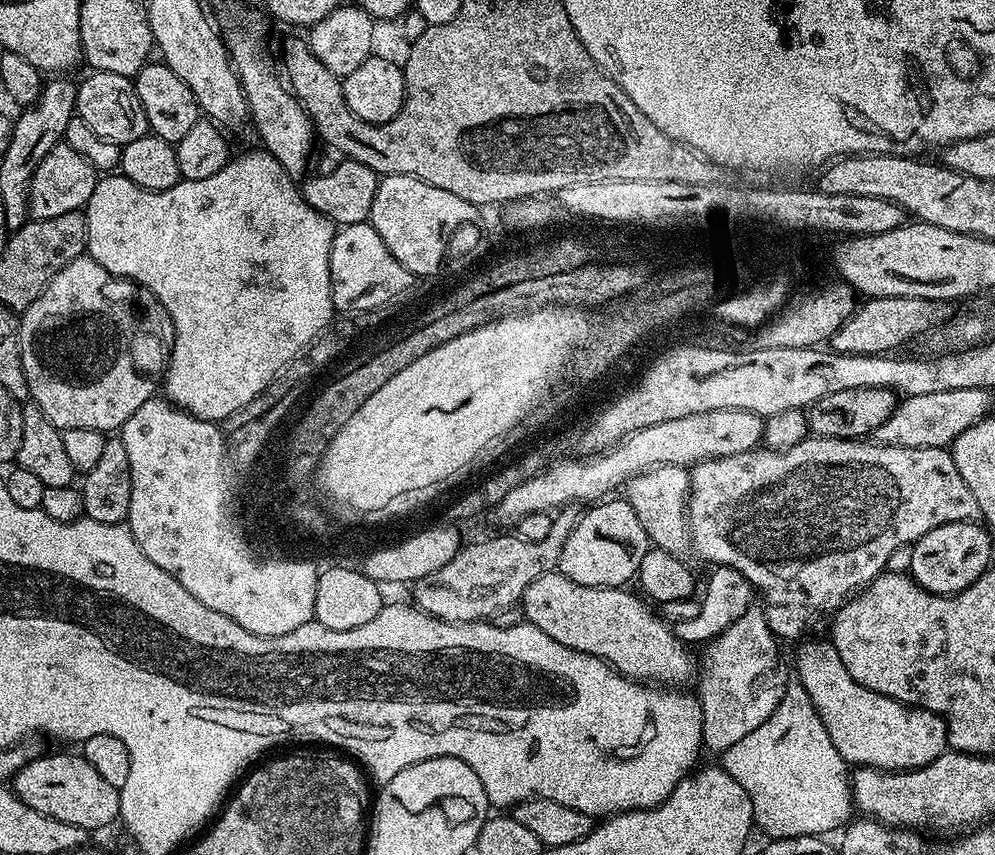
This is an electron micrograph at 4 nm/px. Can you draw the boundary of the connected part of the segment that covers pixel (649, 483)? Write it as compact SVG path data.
M659 464L648 472L630 478L622 489L623 499L638 514L642 530L646 530L649 541L672 556L683 557L690 548L688 530L688 498L690 495L690 472L679 464Z

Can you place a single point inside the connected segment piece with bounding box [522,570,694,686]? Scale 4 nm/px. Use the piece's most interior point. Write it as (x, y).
(612, 624)

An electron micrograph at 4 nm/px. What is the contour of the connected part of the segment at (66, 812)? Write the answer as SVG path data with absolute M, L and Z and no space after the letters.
M56 752L53 756L39 756L16 771L10 781L12 791L22 802L26 802L26 806L30 806L30 810L38 810L38 814L58 818L58 822L70 822L70 826L82 826L89 830L117 823L120 815L120 790L110 786L110 782L106 782L106 778L102 778L102 774L98 774L98 770L94 770L94 766L90 766L83 755L71 756L68 752Z

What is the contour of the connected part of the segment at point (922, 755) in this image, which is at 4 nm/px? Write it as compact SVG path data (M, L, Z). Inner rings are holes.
M808 638L799 645L800 653L796 656L796 668L794 670L800 674L798 682L803 685L806 694L810 694L810 702L818 710L820 715L820 723L826 726L826 734L830 734L830 742L834 742L834 746L838 750L838 754L842 754L845 764L849 766L859 766L862 768L877 768L883 772L909 772L910 770L918 770L922 766L926 766L930 762L934 762L934 758L938 758L943 752L949 751L948 746L948 727L946 722L938 714L934 714L925 708L913 708L911 704L904 704L900 700L890 698L886 694L878 694L874 690L870 690L866 686L862 686L858 682L854 682L854 678L850 678L850 670L846 670L846 666L842 666L842 658L838 658L838 650L824 638Z

